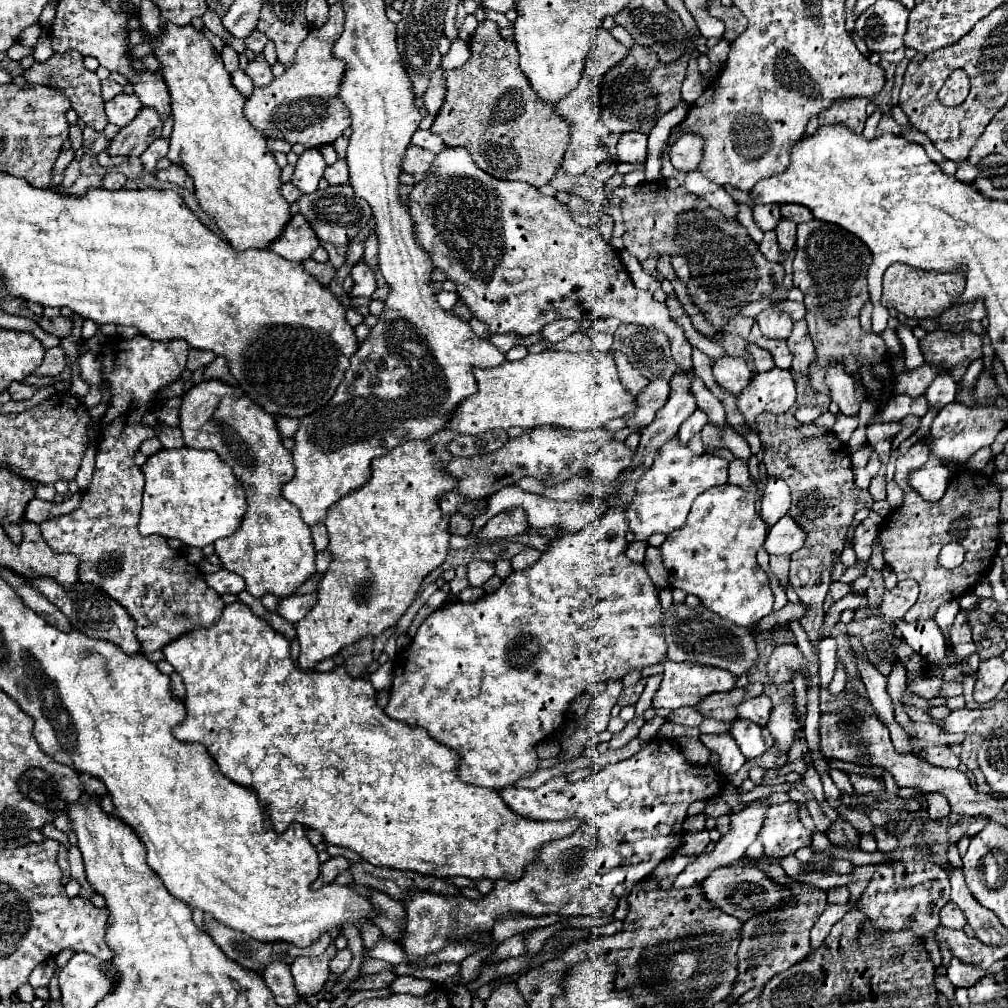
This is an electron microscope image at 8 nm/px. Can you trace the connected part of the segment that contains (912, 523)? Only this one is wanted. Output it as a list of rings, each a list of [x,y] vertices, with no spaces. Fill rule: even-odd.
[[[922,441],[914,443],[906,455],[896,459],[894,481],[904,491],[904,503],[884,519],[878,533],[884,563],[898,579],[916,579],[920,585],[920,597],[904,617],[910,623],[932,619],[944,601],[952,601],[968,593],[984,575],[988,575],[1000,545],[1000,489],[994,485],[992,477],[972,469],[956,471],[946,495],[938,503],[930,503],[908,485],[908,471],[926,463],[926,459],[928,447]],[[952,541],[964,547],[966,557],[960,567],[948,571],[938,565],[938,553]]]

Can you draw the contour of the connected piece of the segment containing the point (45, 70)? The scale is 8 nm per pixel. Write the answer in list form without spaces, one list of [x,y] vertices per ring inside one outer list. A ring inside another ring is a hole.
[[[54,53],[54,57],[48,59],[46,63],[34,63],[28,71],[24,71],[24,77],[28,83],[62,91],[70,99],[72,109],[78,113],[78,117],[82,117],[82,121],[88,127],[102,131],[108,125],[108,117],[104,113],[104,101],[100,97],[100,79],[96,77],[96,73],[84,67],[84,57],[80,53],[62,53],[62,55]]]

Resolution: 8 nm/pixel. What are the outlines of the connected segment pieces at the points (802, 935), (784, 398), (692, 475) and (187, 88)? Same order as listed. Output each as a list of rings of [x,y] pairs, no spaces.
[[[808,883],[800,885],[786,885],[796,895],[796,903],[782,911],[770,911],[766,915],[756,915],[748,919],[742,927],[742,943],[738,949],[738,981],[734,985],[734,991],[726,997],[728,1003],[738,1001],[742,993],[746,993],[752,987],[762,987],[766,981],[770,981],[774,975],[790,969],[792,965],[806,959],[810,951],[810,929],[826,909],[826,893],[814,889]]]
[[[790,369],[758,373],[738,397],[738,409],[752,425],[758,413],[784,413],[796,401],[796,385]]]
[[[672,437],[666,445],[660,447],[652,467],[636,481],[636,491],[630,501],[622,501],[616,497],[618,505],[626,505],[626,519],[630,531],[636,535],[638,541],[646,541],[654,533],[672,533],[686,523],[690,507],[694,499],[711,487],[724,485],[728,481],[728,461],[702,453],[696,455],[682,445],[678,437]]]
[[[166,25],[166,29],[160,31],[160,41],[152,45],[156,57],[162,63],[160,75],[164,77],[172,95],[174,129],[170,137],[168,159],[176,165],[180,163],[194,179],[198,203],[206,213],[214,217],[216,225],[222,229],[222,233],[228,237],[228,243],[236,251],[266,249],[272,241],[276,241],[282,235],[282,229],[292,219],[292,213],[290,205],[280,195],[282,169],[276,165],[274,153],[266,147],[266,135],[256,131],[244,117],[246,97],[232,87],[230,73],[224,69],[222,59],[214,55],[208,39],[202,33],[198,33],[192,25]]]

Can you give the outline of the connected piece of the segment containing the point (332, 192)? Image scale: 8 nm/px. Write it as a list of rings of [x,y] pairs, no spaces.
[[[332,185],[328,189],[316,189],[310,195],[302,195],[298,199],[298,205],[300,213],[310,221],[318,239],[334,245],[346,245],[348,241],[352,241],[370,223],[372,217],[370,205],[366,205],[366,201],[362,201],[350,185]]]

